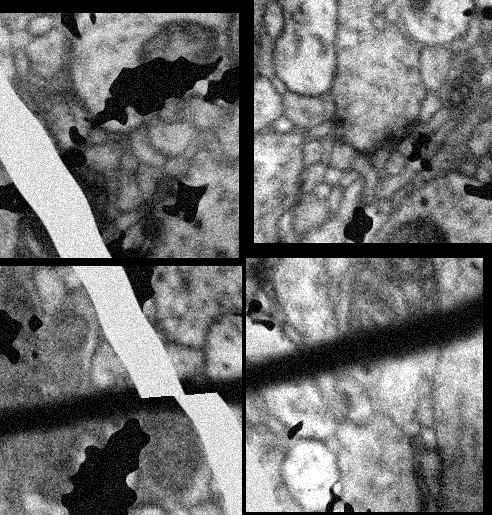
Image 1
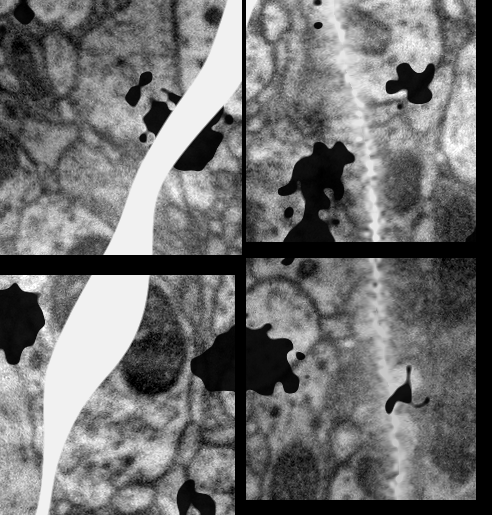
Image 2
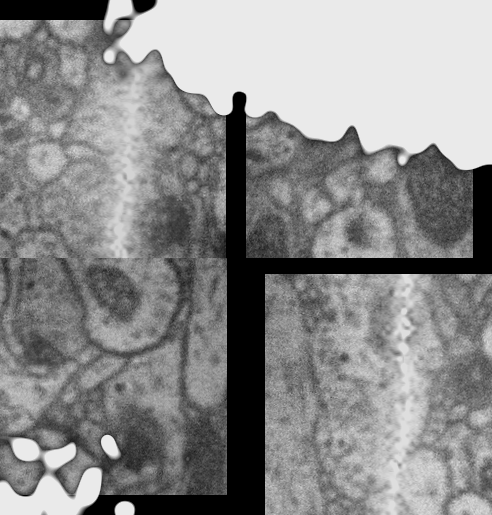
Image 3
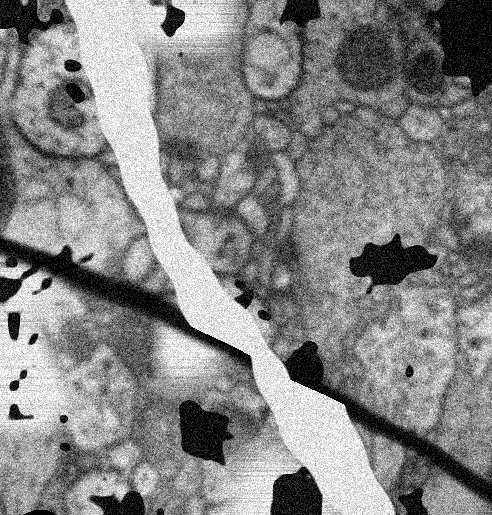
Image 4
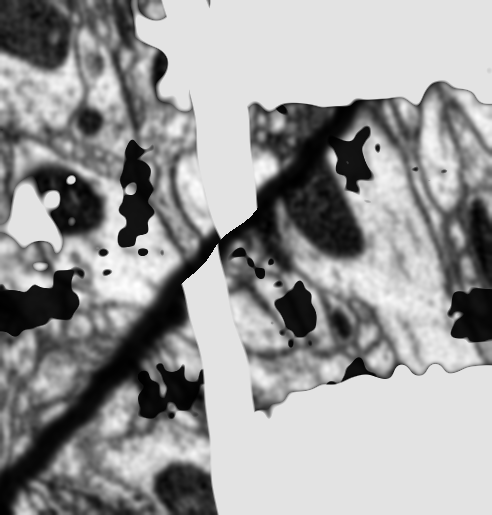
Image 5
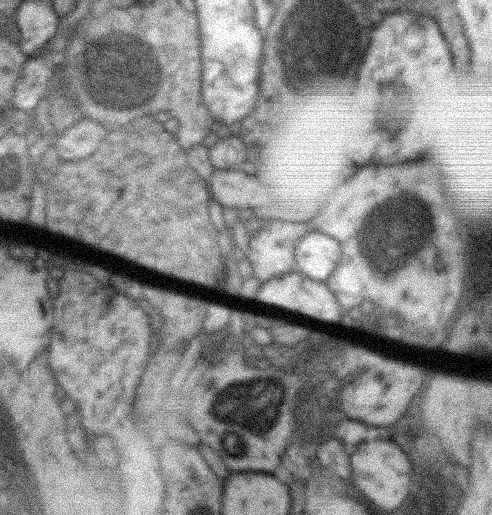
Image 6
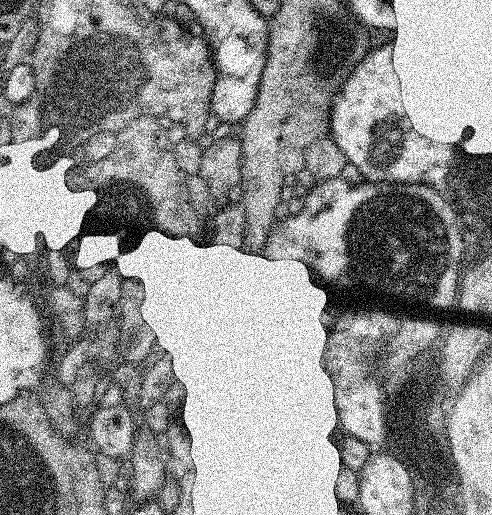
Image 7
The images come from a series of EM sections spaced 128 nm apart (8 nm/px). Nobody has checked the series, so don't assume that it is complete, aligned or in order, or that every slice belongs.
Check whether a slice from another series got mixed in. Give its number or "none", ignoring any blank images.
5

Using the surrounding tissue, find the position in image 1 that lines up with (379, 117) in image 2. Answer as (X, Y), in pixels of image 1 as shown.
(124, 151)

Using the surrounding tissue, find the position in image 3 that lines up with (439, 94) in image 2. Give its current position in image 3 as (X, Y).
(176, 344)

